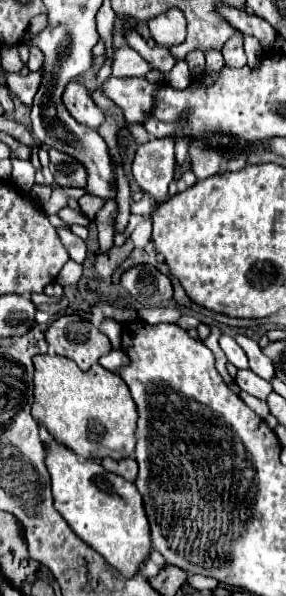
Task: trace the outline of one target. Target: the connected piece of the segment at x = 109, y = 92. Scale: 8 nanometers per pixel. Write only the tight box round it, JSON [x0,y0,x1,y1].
[103,76,157,122]

